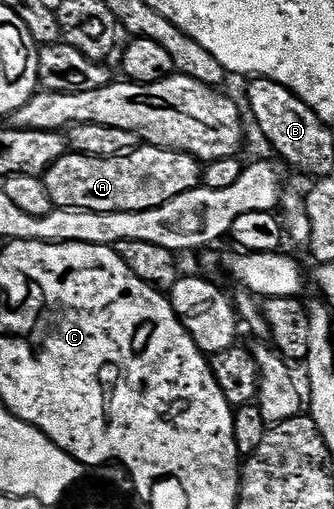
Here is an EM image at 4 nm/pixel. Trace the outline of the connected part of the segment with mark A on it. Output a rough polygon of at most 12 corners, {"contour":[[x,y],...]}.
{"contour":[[172,148],[66,151],[44,174],[54,208],[138,212],[202,187]]}

